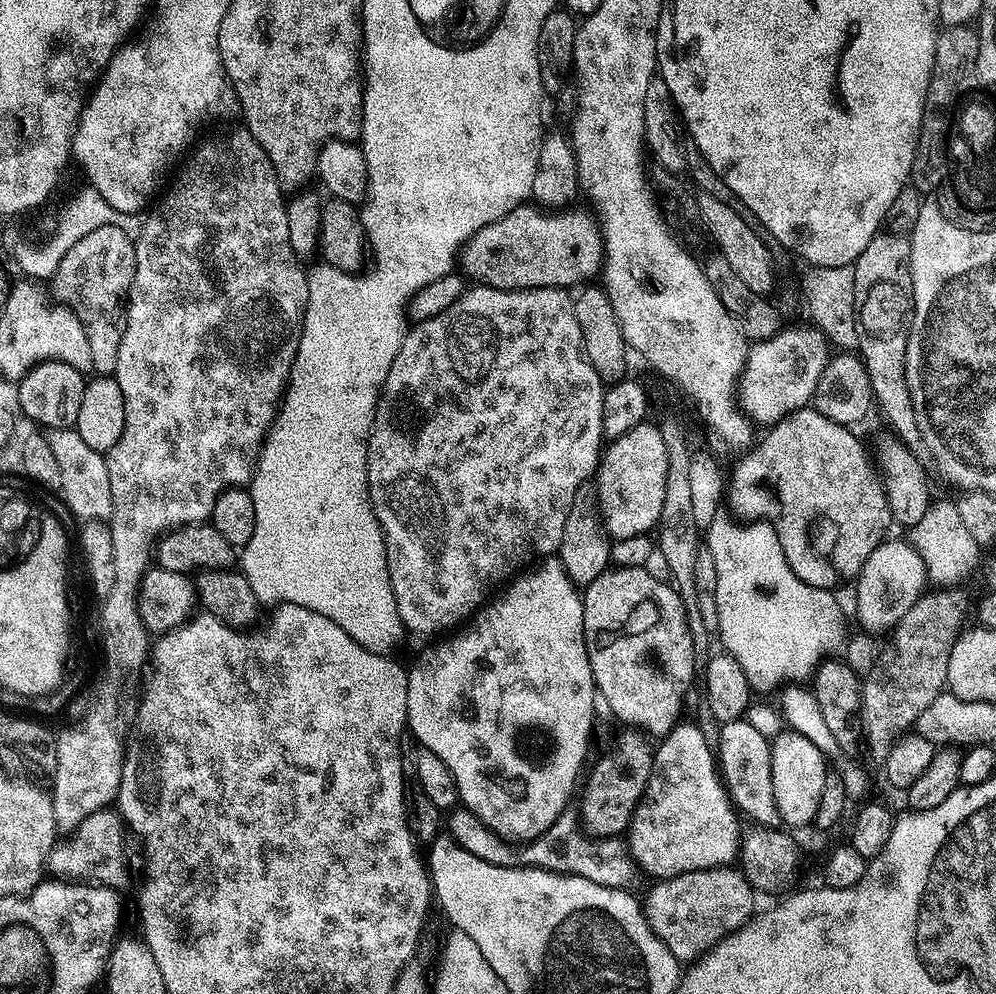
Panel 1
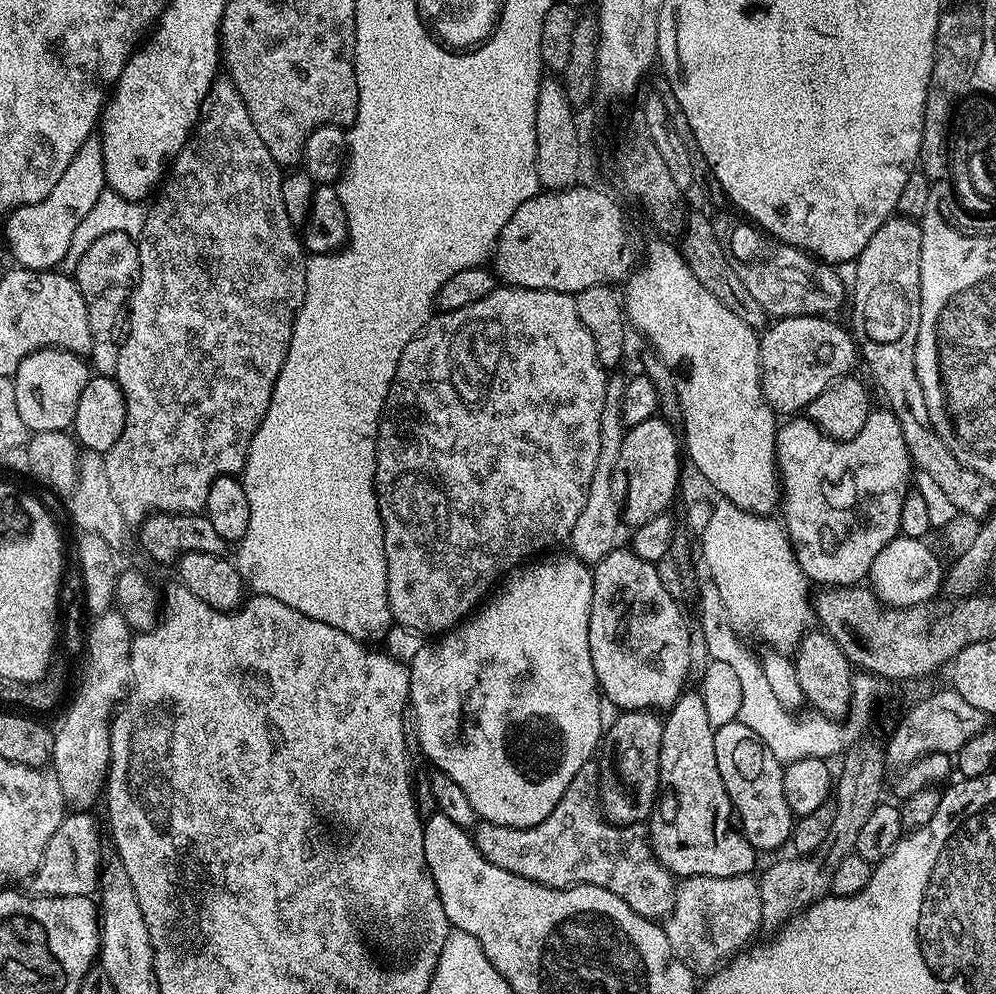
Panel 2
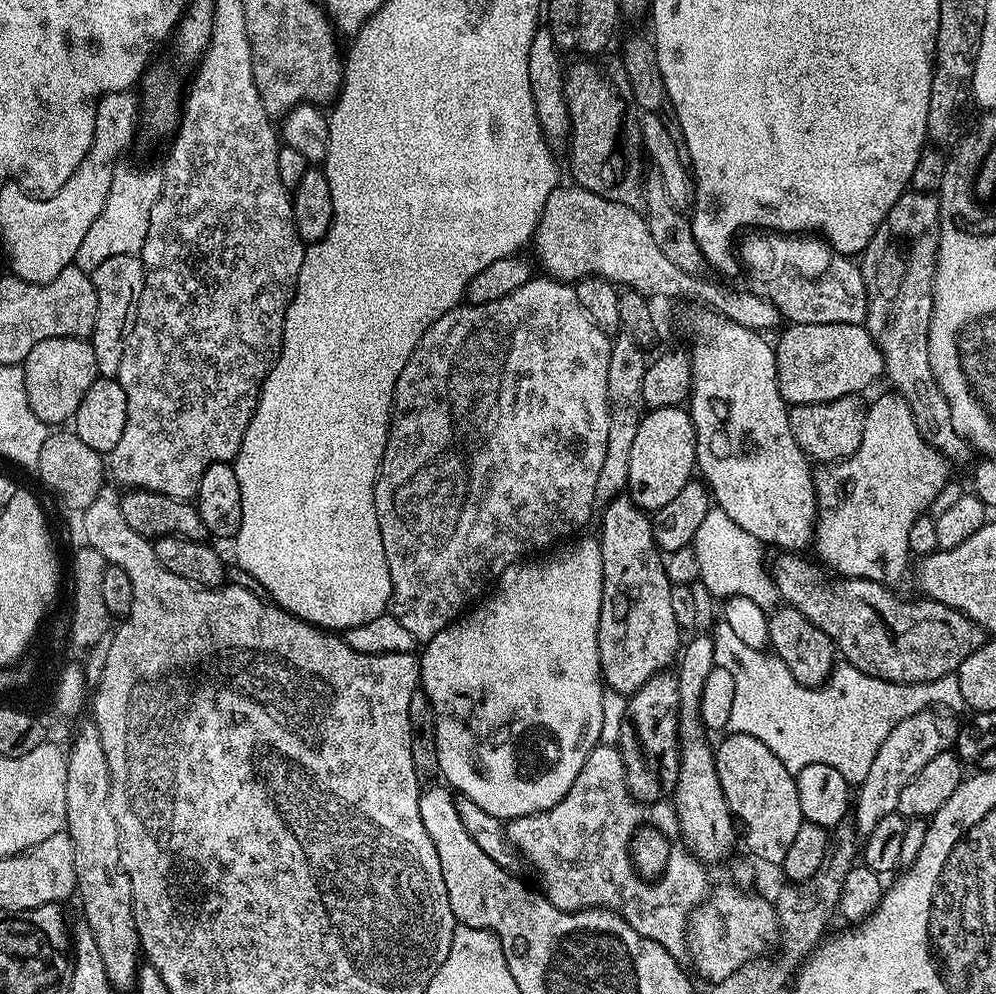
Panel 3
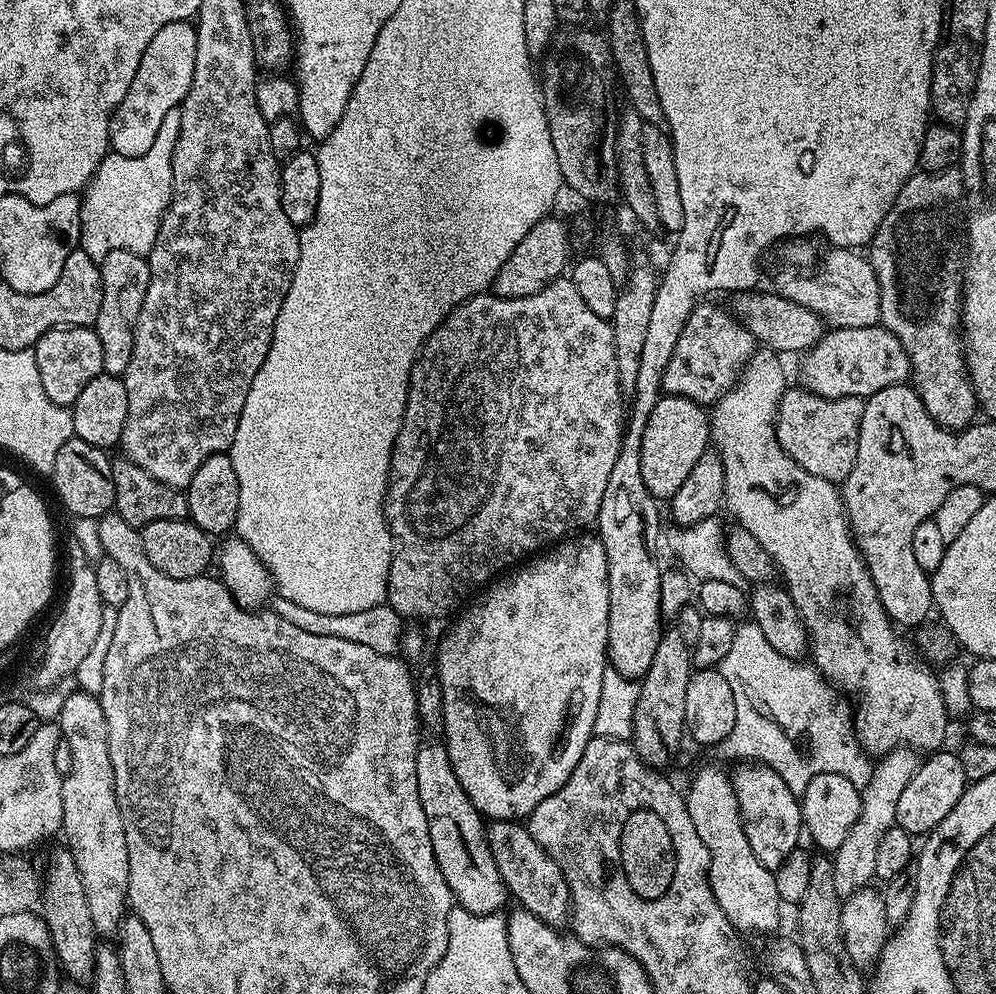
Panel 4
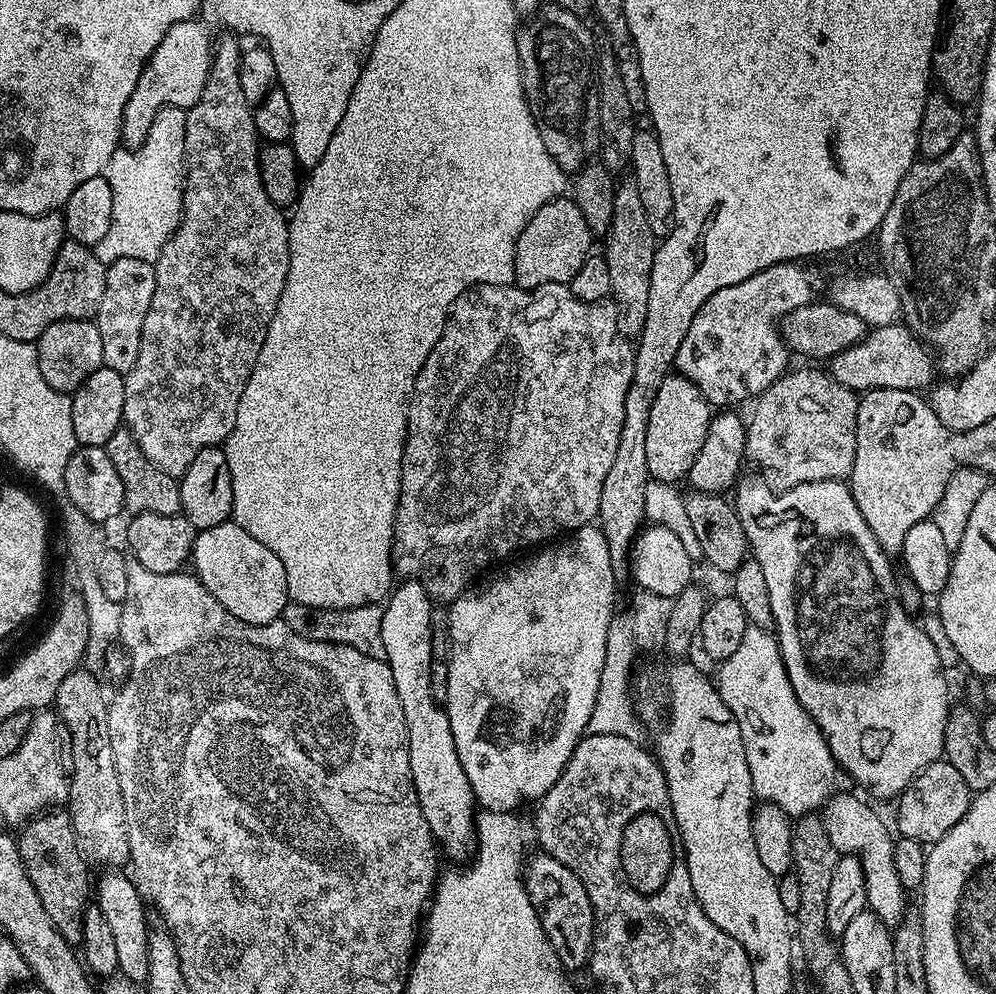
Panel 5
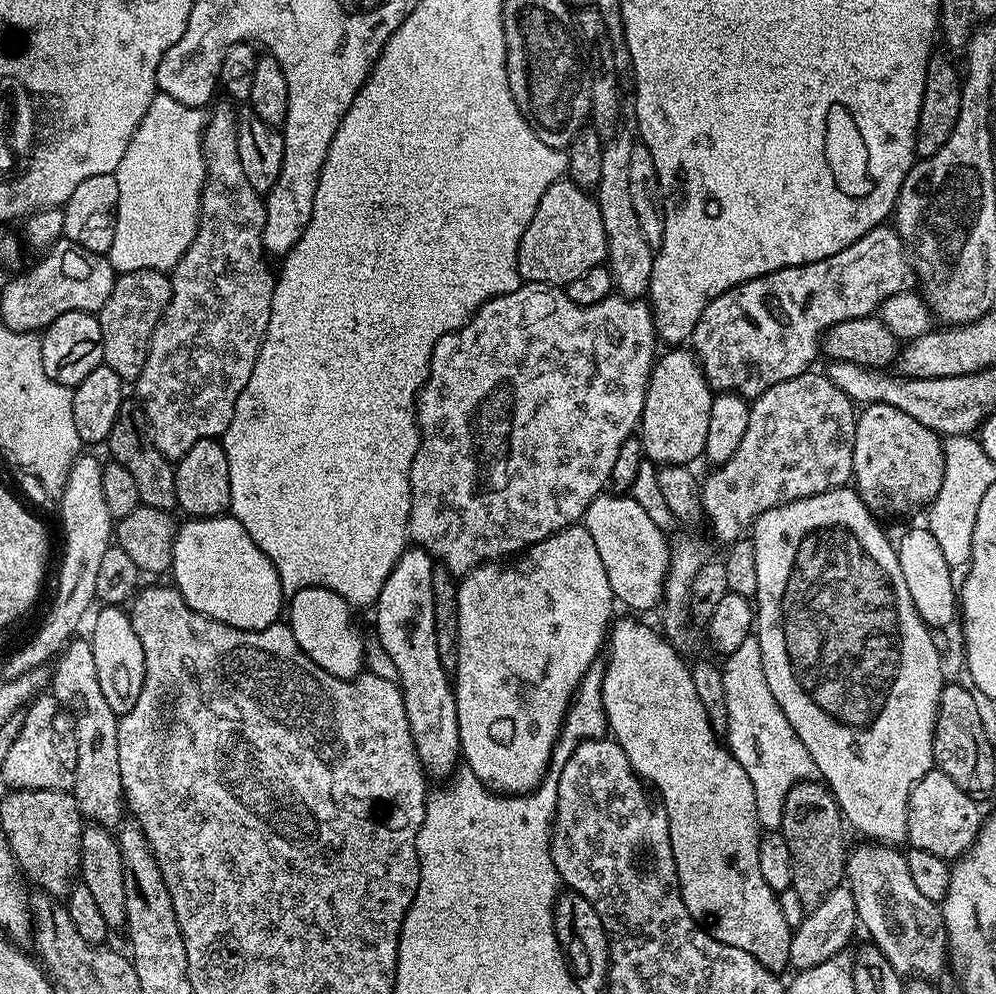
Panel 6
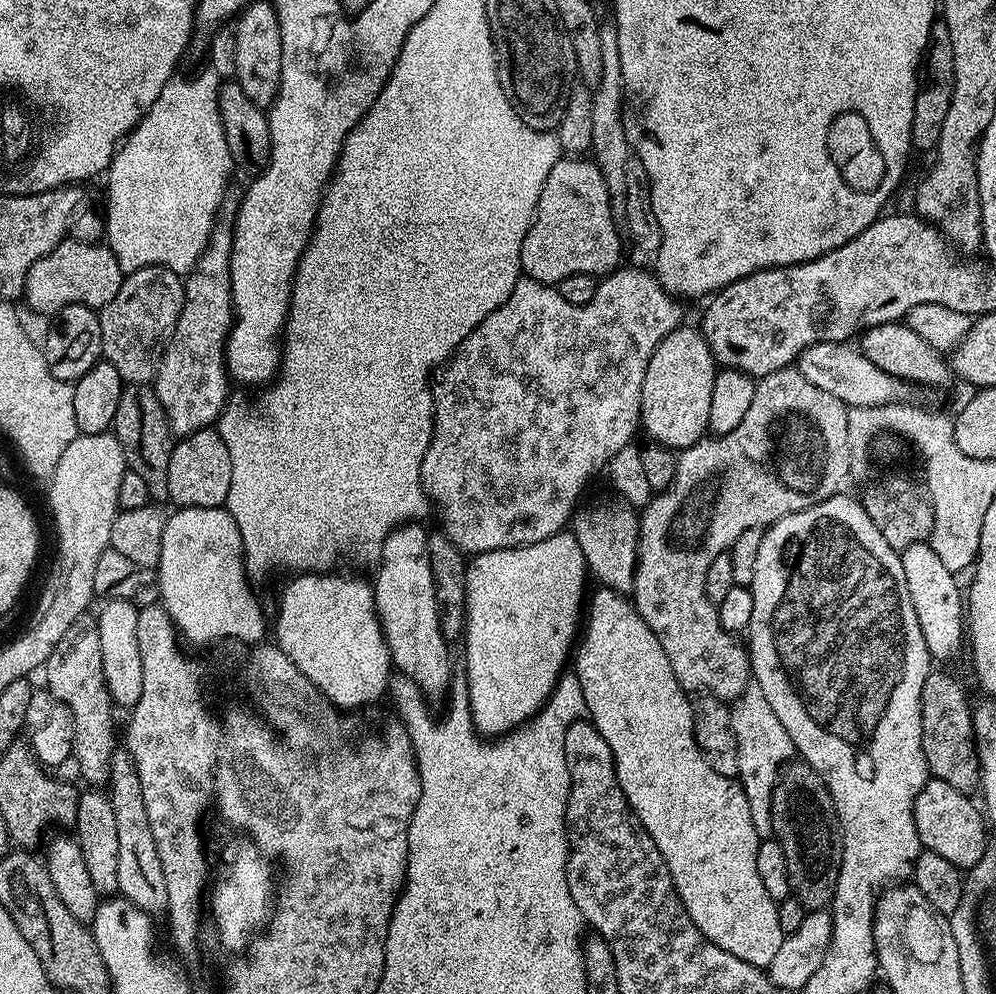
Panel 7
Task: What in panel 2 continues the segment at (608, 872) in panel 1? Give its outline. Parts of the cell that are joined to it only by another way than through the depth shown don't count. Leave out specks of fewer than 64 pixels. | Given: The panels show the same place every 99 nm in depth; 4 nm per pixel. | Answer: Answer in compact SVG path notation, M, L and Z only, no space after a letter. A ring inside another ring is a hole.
M592 762L586 763L582 770L578 770L578 774L574 774L574 782L570 782L558 806L554 806L552 813L542 822L538 822L538 826L515 828L480 822L471 833L471 838L486 862L502 866L502 870L510 870L510 874L530 878L551 888L570 888L574 884L602 886L602 890L618 894L618 898L622 898L622 902L626 902L626 906L630 906L630 910L634 910L639 916L659 921L667 917L668 911L674 906L677 881L658 862L658 858L652 853L647 835L639 827L617 827L605 818L600 810L600 768L594 765Z

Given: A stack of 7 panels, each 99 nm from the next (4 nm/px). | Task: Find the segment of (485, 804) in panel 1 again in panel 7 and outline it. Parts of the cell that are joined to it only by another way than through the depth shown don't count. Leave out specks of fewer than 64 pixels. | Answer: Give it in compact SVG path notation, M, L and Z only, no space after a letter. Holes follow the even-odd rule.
M565 530L555 532L550 538L542 542L533 544L519 544L516 548L499 548L489 552L477 552L467 561L465 570L465 622L462 637L464 644L464 669L463 675L468 681L468 701L472 711L472 721L477 732L485 738L499 738L506 732L519 728L526 720L531 720L540 708L546 703L556 685L560 682L560 677L565 671L564 663L569 663L574 652L574 645L578 640L578 633L582 628L582 613L586 608L586 592L584 587L590 582L590 573L586 558L582 554L582 548L578 544L577 538L571 531Z

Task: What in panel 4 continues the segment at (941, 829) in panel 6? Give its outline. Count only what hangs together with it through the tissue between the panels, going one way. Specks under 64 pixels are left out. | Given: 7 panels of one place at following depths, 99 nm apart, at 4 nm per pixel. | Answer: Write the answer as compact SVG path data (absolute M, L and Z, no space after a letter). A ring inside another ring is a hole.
M937 750L919 765L917 772L899 796L896 827L906 830L913 838L927 837L958 806L958 798L966 791L970 781L962 770L962 758L955 751Z

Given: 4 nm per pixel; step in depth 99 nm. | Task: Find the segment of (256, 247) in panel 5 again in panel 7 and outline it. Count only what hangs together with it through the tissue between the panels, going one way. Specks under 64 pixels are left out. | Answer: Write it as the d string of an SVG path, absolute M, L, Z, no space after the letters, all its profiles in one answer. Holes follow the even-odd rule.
M221 219L212 230L206 250L198 258L184 280L184 305L176 325L164 346L164 355L156 367L154 387L158 402L166 414L168 424L177 437L189 436L203 428L215 425L220 411L229 403L228 365L224 363L224 347L232 330L232 283L230 258L232 257L231 219Z

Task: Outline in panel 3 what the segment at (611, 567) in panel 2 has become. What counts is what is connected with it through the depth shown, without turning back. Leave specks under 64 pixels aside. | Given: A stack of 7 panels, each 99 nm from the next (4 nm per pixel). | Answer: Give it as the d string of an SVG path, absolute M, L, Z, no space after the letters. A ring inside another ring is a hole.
M624 494L603 505L602 512L604 517L600 520L598 533L602 554L602 610L598 614L600 675L611 691L631 694L637 692L651 676L665 671L677 659L682 648L682 629L670 607L673 583L668 580L665 561L660 549L656 547L649 513L632 503Z

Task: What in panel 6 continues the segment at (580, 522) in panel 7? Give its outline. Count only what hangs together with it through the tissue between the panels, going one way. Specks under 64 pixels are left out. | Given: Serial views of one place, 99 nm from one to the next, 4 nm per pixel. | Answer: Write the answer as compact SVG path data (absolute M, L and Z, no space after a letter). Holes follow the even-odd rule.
M603 492L596 496L594 502L587 507L583 518L583 526L588 529L594 544L601 555L602 566L606 569L606 576L610 581L613 597L638 614L644 614L661 603L664 593L665 578L668 576L671 543L666 540L667 533L652 521L650 514L628 494L613 494Z

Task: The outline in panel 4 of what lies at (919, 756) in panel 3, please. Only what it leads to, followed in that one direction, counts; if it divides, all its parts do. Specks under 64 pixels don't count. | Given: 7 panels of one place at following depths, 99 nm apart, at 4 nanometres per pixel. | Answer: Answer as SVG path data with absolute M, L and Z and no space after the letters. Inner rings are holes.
M905 747L895 748L873 765L871 780L861 789L858 822L854 822L846 842L842 842L842 846L838 846L831 857L834 890L838 890L841 898L853 896L876 880L874 861L878 855L878 845L882 843L882 834L896 827L899 796L917 772L919 765L919 753L915 749Z

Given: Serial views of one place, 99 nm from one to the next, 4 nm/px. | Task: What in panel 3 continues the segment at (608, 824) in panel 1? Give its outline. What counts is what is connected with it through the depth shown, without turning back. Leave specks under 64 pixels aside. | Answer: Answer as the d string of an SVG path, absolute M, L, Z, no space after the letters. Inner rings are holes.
M665 670L654 674L644 685L628 696L626 714L620 727L622 762L630 794L643 804L653 804L661 797L675 793L680 773L681 741L676 741L680 726L680 694L675 671Z

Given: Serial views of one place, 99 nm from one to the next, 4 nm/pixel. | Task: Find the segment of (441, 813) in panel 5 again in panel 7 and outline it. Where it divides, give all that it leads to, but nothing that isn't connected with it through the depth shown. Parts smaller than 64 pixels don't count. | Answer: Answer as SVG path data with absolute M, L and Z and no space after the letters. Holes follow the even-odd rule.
M409 522L389 534L380 551L380 569L374 579L374 591L376 613L380 615L395 671L417 684L425 697L432 698L443 697L449 691L454 669L448 661L450 644L444 640L439 629L434 577L430 572L430 557L427 553L430 532L422 525L420 522Z

